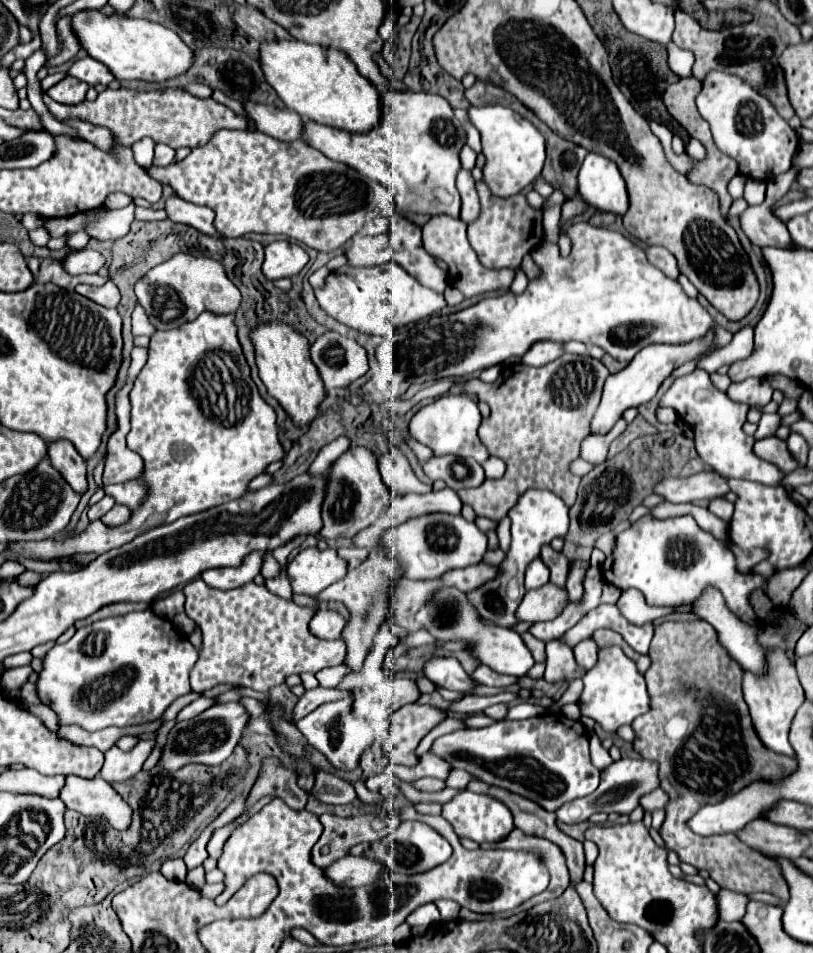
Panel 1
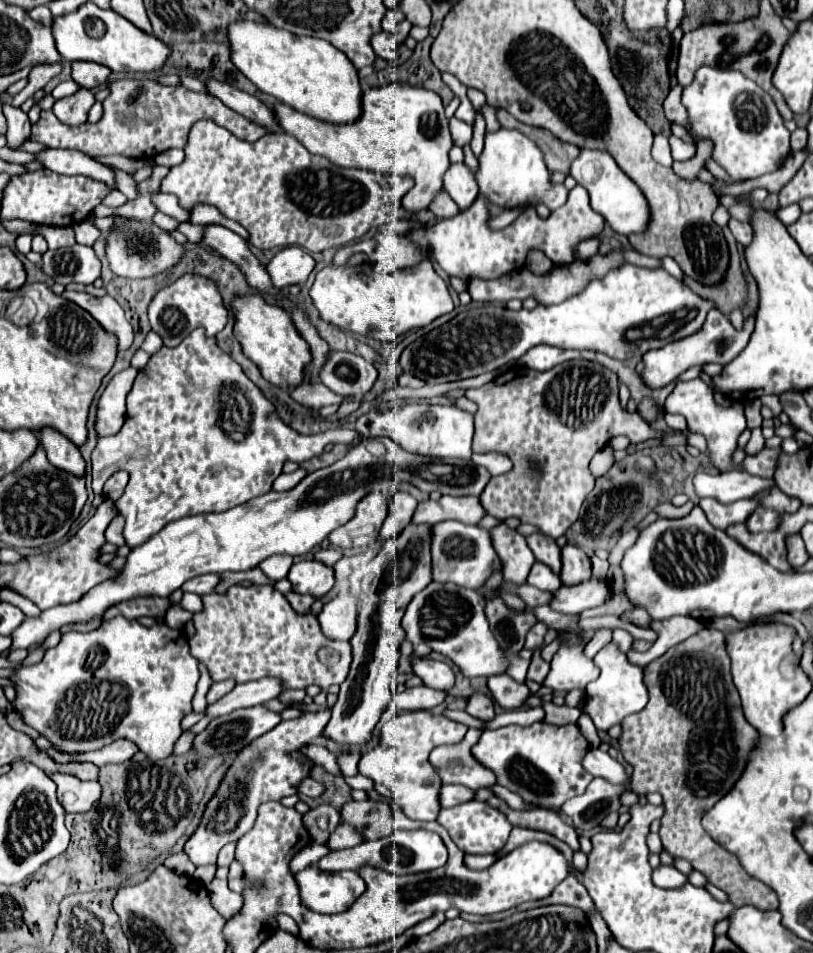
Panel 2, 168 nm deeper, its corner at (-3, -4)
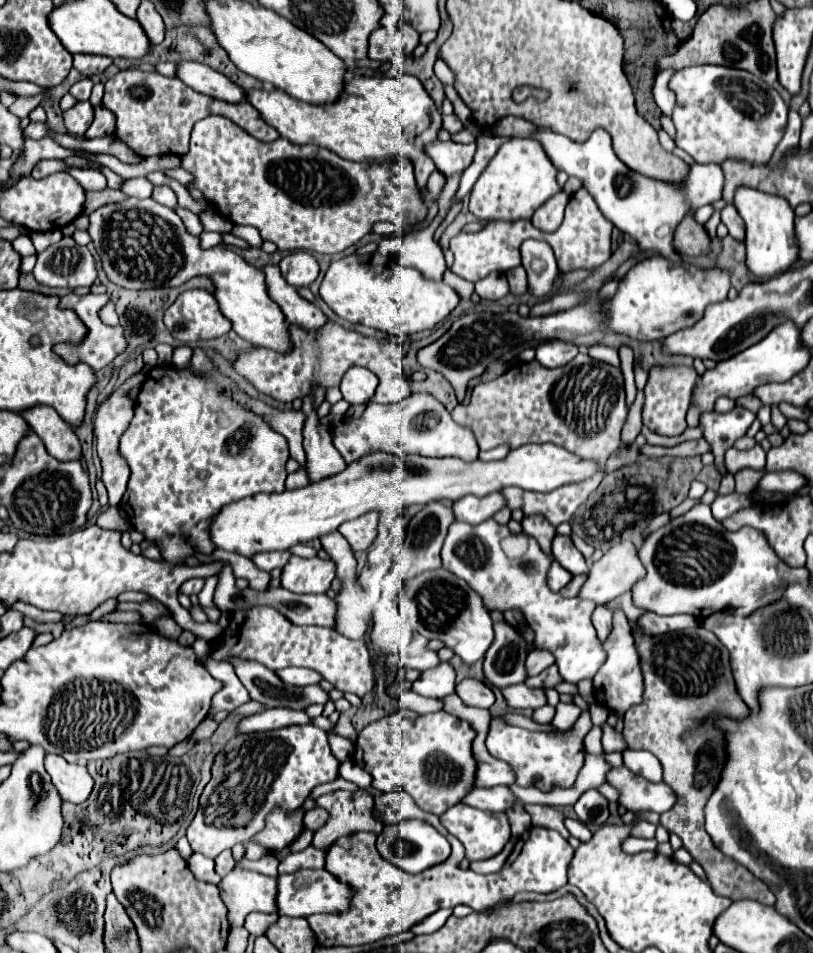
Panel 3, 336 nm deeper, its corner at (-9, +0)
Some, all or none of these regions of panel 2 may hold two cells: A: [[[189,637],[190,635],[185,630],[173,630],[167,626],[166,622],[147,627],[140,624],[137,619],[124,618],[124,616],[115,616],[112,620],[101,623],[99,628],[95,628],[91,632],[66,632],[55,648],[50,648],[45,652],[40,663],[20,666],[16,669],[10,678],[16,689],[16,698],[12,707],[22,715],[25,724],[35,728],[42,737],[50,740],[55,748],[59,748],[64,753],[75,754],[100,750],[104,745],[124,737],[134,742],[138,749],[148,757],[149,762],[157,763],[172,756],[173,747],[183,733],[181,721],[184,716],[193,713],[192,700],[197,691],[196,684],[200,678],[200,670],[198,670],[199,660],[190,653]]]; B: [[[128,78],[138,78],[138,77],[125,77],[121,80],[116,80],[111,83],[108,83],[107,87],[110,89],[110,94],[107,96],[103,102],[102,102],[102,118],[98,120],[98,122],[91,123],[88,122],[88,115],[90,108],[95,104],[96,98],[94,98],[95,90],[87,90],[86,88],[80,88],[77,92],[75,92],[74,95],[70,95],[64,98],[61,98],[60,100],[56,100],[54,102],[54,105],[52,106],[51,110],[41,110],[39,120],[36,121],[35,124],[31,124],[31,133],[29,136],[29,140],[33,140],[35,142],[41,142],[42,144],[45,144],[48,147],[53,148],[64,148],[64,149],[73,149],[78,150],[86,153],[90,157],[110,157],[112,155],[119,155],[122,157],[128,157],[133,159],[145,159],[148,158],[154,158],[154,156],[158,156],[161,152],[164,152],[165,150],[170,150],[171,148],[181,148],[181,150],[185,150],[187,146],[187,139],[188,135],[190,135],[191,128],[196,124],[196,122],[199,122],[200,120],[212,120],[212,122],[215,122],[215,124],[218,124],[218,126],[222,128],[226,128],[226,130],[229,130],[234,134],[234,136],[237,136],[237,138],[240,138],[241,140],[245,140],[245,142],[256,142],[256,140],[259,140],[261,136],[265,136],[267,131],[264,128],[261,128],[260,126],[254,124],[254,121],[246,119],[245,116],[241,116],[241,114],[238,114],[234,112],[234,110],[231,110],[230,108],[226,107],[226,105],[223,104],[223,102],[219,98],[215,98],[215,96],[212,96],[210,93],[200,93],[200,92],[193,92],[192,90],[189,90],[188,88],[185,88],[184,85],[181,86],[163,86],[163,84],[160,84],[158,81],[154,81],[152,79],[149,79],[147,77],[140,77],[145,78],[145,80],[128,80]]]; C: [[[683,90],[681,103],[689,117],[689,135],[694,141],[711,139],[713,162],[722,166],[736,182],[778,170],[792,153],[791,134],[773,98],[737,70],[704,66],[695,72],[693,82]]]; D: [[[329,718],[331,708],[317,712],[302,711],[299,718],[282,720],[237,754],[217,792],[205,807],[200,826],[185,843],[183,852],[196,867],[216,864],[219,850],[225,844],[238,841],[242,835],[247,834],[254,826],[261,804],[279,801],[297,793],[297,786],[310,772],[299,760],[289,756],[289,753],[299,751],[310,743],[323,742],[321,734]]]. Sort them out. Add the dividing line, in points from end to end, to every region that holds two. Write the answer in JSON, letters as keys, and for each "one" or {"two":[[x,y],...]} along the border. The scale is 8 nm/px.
{"A":"one","B":{"two":[[51,109],[60,120],[71,126],[87,121]]},"C":"one","D":"one"}

